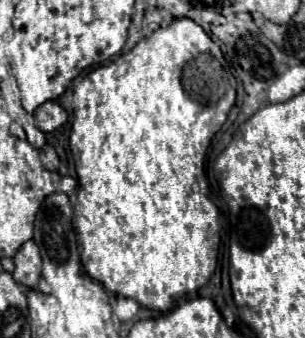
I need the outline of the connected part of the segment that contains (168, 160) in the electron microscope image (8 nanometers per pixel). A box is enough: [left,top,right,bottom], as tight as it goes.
[69,18,237,312]

